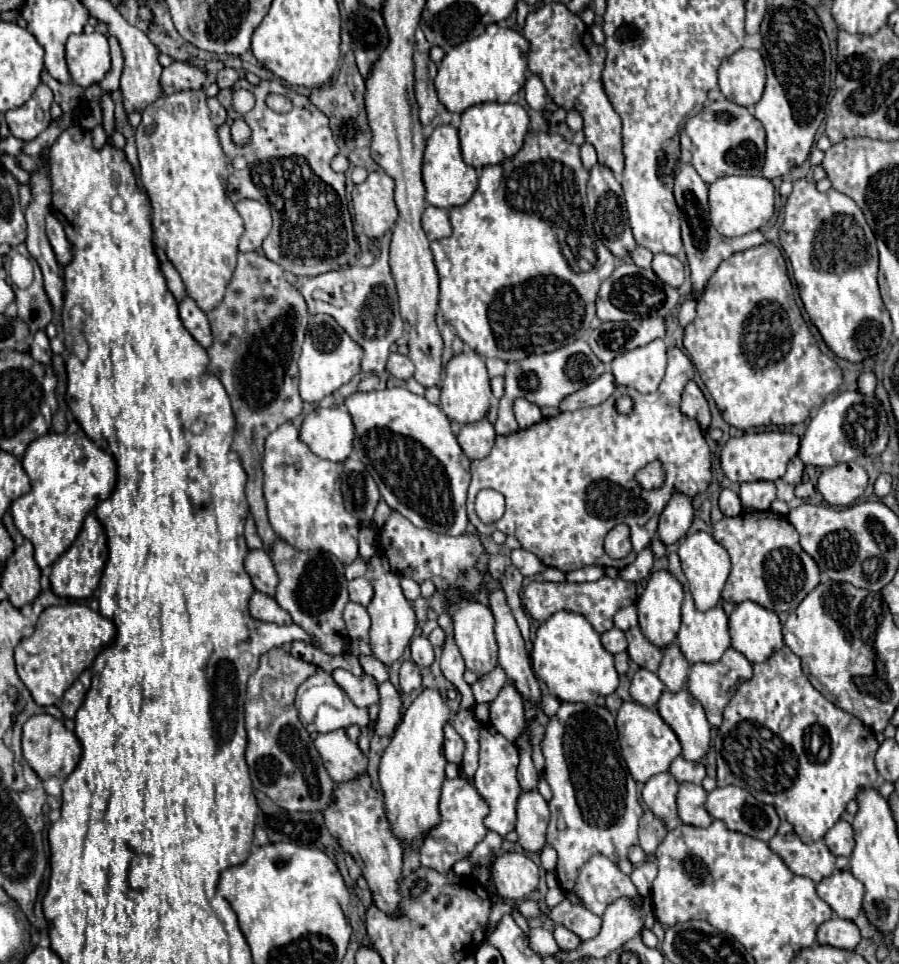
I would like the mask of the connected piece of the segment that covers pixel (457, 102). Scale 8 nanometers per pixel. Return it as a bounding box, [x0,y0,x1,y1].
[435,23,529,113]

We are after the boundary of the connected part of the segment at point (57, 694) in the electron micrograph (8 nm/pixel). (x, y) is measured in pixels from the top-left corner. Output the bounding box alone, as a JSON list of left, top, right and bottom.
[15,603,117,707]

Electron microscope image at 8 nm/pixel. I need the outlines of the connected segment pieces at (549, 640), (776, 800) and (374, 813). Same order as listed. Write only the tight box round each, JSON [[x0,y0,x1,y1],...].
[[531,611,619,705],[715,647,879,843],[325,775,403,917]]

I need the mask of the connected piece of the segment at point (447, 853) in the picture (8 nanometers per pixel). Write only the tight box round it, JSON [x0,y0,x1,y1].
[421,777,489,873]

